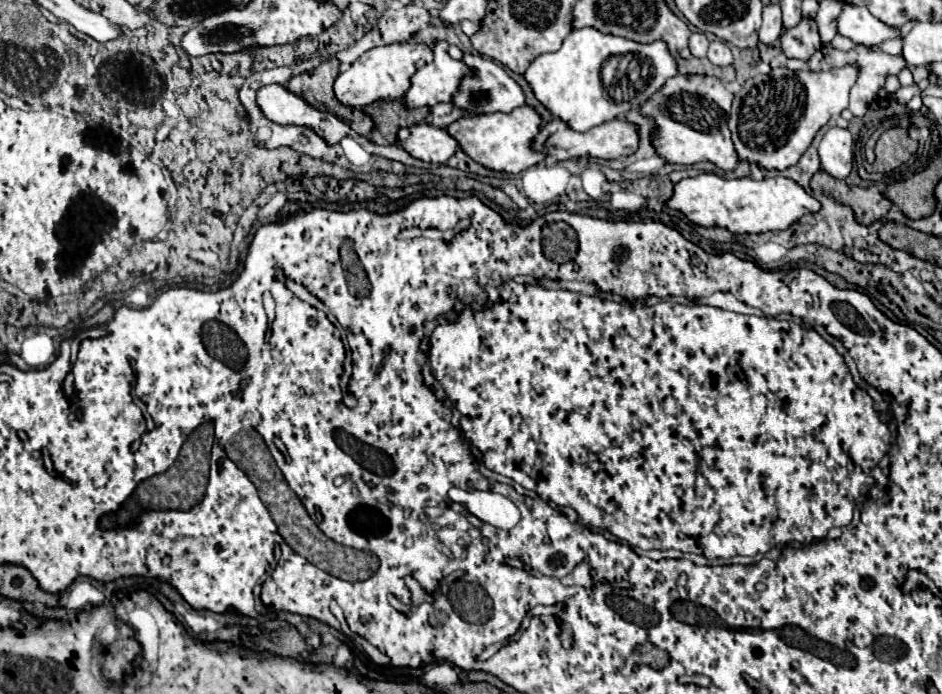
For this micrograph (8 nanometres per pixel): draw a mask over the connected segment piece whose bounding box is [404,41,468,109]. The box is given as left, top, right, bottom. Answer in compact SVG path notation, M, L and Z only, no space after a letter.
M438 41L434 45L434 59L432 63L418 69L412 79L410 87L404 93L406 107L432 107L436 103L444 103L452 99L452 91L460 85L460 79L468 73L464 63L452 59L448 53L448 43Z

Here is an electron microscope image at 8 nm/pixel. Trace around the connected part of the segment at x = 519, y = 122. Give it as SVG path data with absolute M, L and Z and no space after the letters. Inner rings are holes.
M522 105L510 113L492 113L492 115L480 115L480 117L460 117L452 125L446 127L448 135L456 139L458 147L476 163L498 171L498 173L510 173L516 175L544 159L538 151L532 151L530 141L536 137L536 131L540 131L540 117L536 111L528 105Z

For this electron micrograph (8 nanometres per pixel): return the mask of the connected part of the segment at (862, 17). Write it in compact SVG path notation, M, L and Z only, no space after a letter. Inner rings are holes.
M852 3L842 5L842 11L836 19L836 27L842 37L848 37L860 45L882 43L900 33L898 29L892 29L880 23L876 17L872 17L872 13L866 7L858 7Z

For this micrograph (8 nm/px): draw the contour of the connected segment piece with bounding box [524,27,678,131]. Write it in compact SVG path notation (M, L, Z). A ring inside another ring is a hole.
M586 27L572 31L558 51L534 59L524 77L534 91L534 97L556 119L562 119L574 131L588 131L638 107L648 95L652 95L652 91L658 91L664 81L676 73L676 61L664 43L632 43L630 39L600 35L600 31ZM610 57L630 57L632 67L628 71L616 71L616 85L602 85L600 67Z

